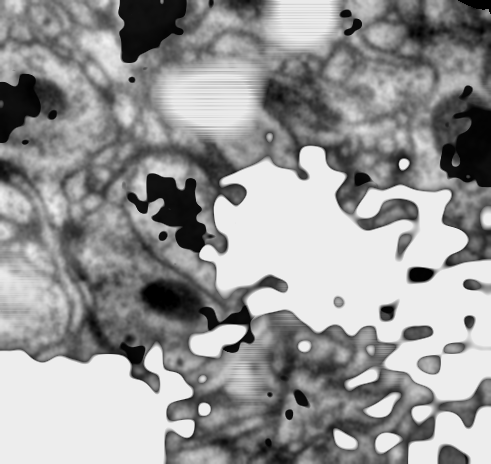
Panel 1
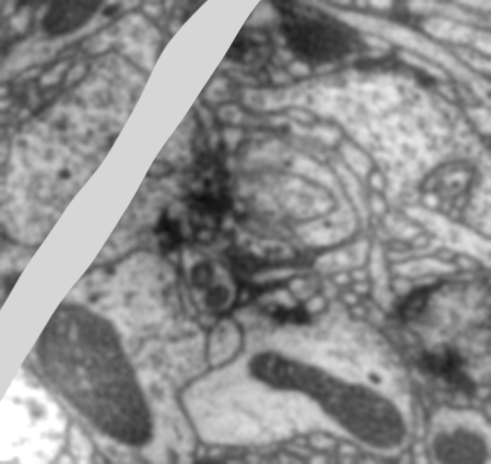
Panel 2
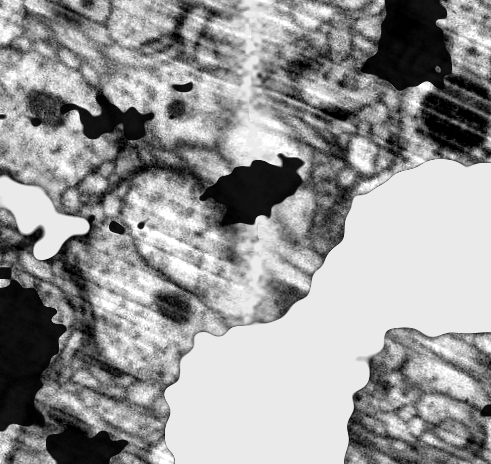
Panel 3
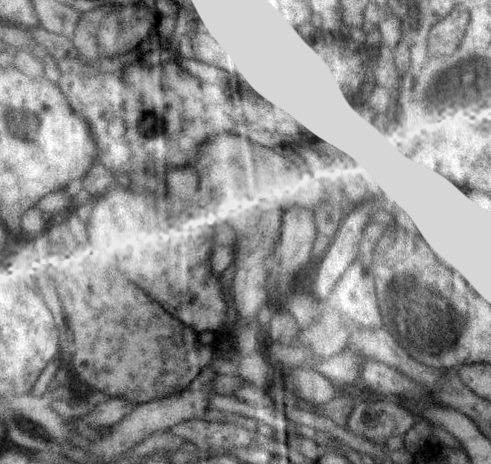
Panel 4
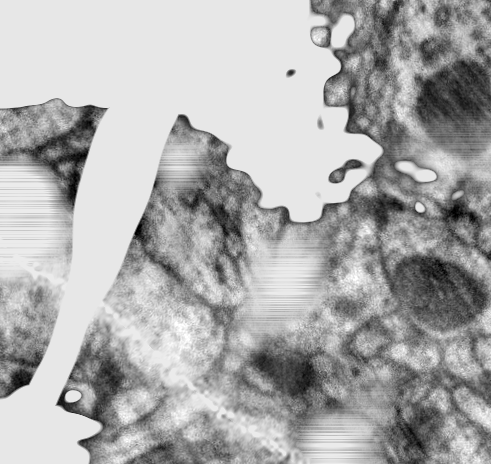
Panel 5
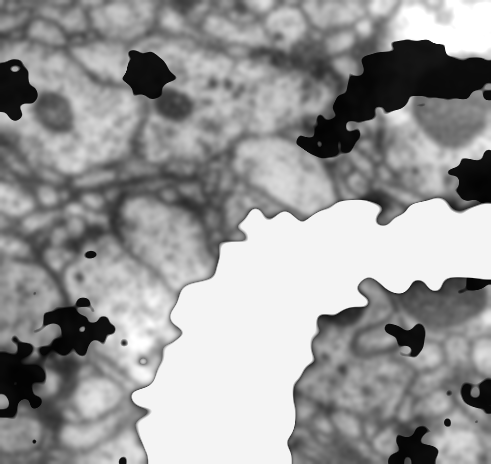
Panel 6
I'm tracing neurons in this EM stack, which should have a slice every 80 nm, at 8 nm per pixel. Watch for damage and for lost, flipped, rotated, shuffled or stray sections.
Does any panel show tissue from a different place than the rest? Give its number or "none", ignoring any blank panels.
2

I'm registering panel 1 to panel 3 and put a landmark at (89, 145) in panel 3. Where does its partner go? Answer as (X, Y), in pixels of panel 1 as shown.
(88, 136)

